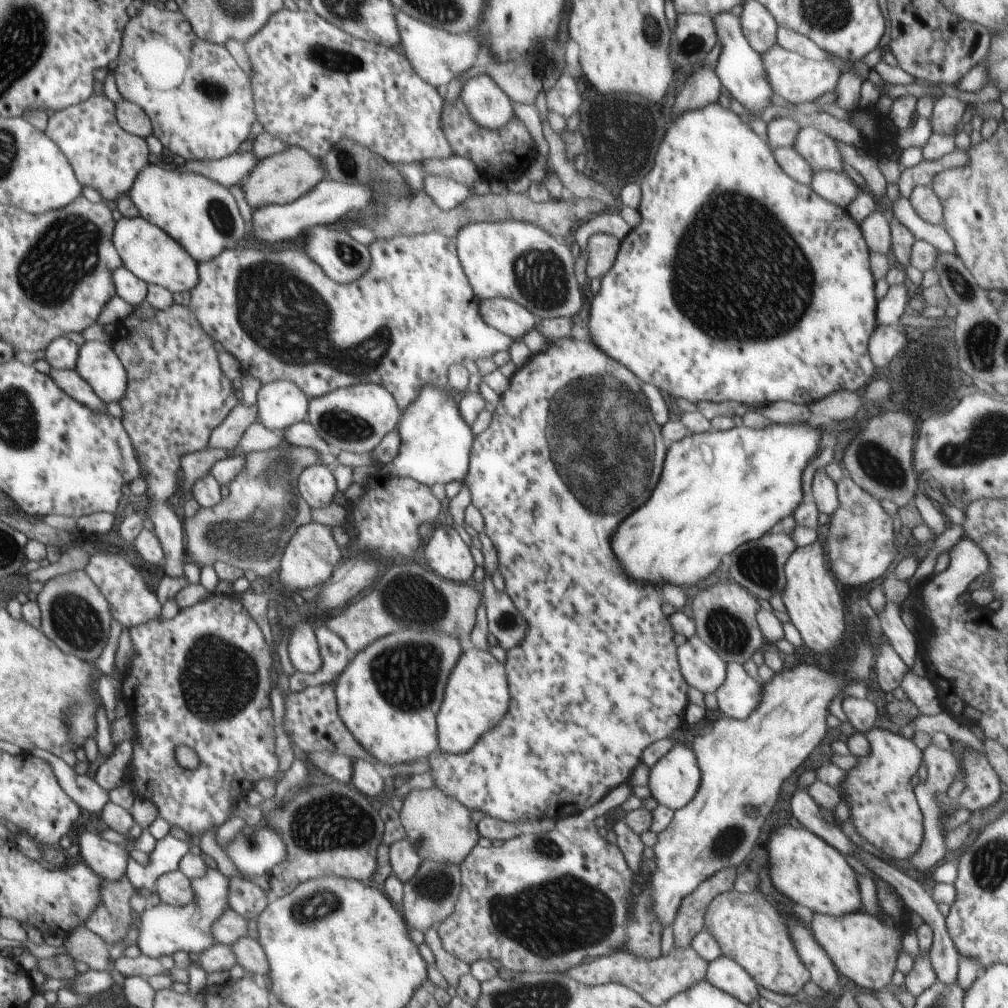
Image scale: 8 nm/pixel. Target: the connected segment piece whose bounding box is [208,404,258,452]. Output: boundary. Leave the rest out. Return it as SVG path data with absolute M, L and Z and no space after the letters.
M238 405L220 426L212 430L208 447L225 451L238 451L239 442L242 440L246 429L258 420L258 411L254 405Z

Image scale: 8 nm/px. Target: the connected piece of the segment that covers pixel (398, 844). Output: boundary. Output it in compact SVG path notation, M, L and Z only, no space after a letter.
M408 838L393 842L389 846L389 859L393 874L403 883L418 872L422 862L418 851Z

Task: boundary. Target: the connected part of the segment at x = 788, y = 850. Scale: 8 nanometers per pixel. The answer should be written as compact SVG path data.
M789 824L780 826L770 836L767 851L772 884L807 916L820 913L840 917L861 908L856 872L841 852L813 832Z

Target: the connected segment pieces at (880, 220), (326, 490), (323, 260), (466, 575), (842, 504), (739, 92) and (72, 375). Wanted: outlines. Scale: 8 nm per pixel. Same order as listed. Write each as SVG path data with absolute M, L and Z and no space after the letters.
M874 211L859 225L870 253L888 254L891 249L891 230L888 220Z
M313 465L306 468L298 479L298 492L310 509L321 509L332 503L336 496L336 479L332 466Z
M318 226L310 228L304 234L304 240L306 254L336 282L353 283L370 268L371 254L368 247L344 232Z
M441 521L424 546L424 556L436 574L454 582L467 583L476 568L470 547L456 529Z
M842 477L837 483L839 496L839 507L831 514L828 532L828 567L835 576L840 586L864 586L874 580L880 580L894 562L896 554L900 551L894 545L894 519L884 511L880 501L874 498L869 492L866 492L859 484L854 482L852 477Z
M732 11L714 15L713 25L717 32L717 42L720 43L720 56L715 66L716 74L721 80L724 91L732 98L736 98L740 104L752 112L763 111L769 106L773 95L760 53L750 46L746 40L741 27L741 17L736 16Z
M51 368L50 374L56 380L57 385L73 399L77 399L78 402L90 407L93 411L106 411L104 402L89 385L89 382L86 382L86 379L83 379L76 370Z

